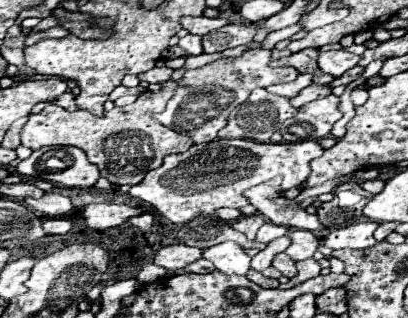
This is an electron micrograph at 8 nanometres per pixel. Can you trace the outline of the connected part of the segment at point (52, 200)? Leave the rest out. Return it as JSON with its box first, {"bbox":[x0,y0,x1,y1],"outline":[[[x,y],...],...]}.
{"bbox":[23,194,73,216],"outline":[[[43,194],[43,198],[35,200],[35,198],[25,198],[23,200],[25,206],[29,206],[31,210],[39,212],[41,216],[67,216],[73,210],[73,204],[67,196],[63,194]]]}

